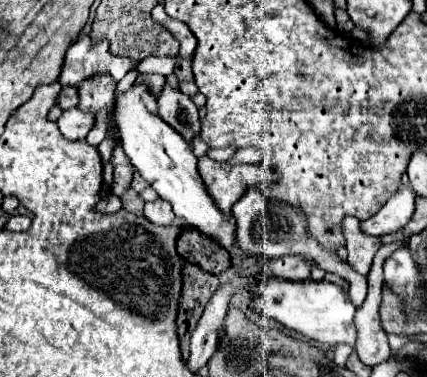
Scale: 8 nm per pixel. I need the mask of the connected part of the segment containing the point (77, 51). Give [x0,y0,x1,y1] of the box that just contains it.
[60,35,134,85]

